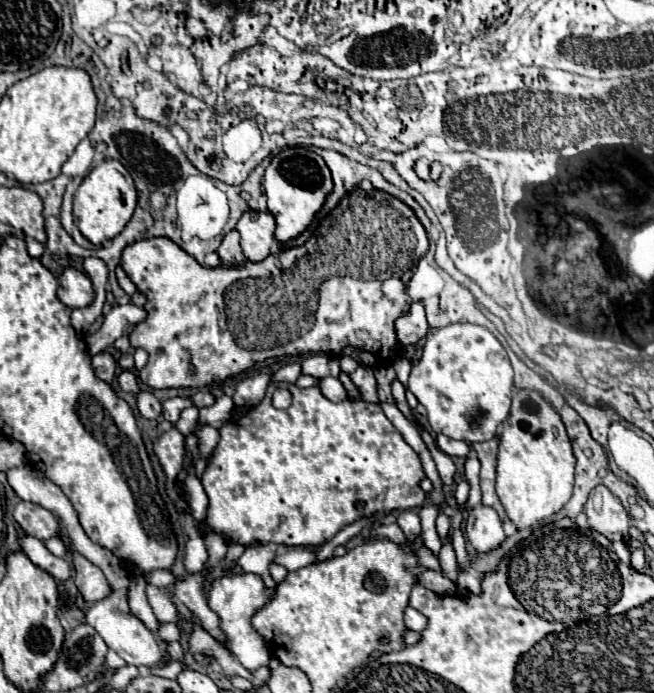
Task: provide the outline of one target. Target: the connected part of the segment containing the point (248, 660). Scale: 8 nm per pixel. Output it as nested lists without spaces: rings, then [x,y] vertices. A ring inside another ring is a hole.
[[[226,573],[220,579],[214,579],[210,585],[208,607],[220,617],[220,631],[224,633],[228,651],[238,657],[238,661],[248,669],[256,671],[262,665],[268,665],[270,651],[264,643],[264,637],[254,629],[252,617],[274,597],[274,589],[266,587],[262,577],[256,573]]]

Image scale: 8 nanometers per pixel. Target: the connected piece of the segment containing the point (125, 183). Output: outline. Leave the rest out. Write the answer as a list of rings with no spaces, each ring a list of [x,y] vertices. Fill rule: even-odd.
[[[106,159],[100,165],[96,165],[80,183],[74,195],[74,223],[88,241],[100,245],[102,241],[116,237],[126,227],[134,213],[136,199],[136,187],[126,167],[120,161]]]

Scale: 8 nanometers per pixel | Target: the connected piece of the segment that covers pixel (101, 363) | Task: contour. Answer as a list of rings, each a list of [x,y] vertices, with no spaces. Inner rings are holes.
[[[100,351],[98,355],[92,357],[92,367],[98,379],[112,383],[112,379],[116,377],[116,359],[112,357],[110,351]]]

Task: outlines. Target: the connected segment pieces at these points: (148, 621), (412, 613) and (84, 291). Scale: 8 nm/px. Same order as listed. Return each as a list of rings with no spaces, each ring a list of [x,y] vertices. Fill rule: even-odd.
[[[132,579],[130,587],[128,587],[128,603],[130,603],[132,613],[156,635],[156,639],[160,639],[160,637],[158,637],[160,623],[158,623],[158,619],[154,617],[148,601],[146,601],[146,597],[144,597],[144,579]]]
[[[408,607],[408,609],[404,611],[404,625],[406,625],[408,629],[412,629],[412,631],[422,631],[422,629],[426,627],[426,619],[422,617],[422,613],[418,613],[416,609]]]
[[[68,267],[64,269],[64,273],[60,275],[60,287],[58,287],[58,299],[76,309],[76,307],[86,307],[92,303],[94,299],[94,291],[92,291],[92,281],[78,269]]]

